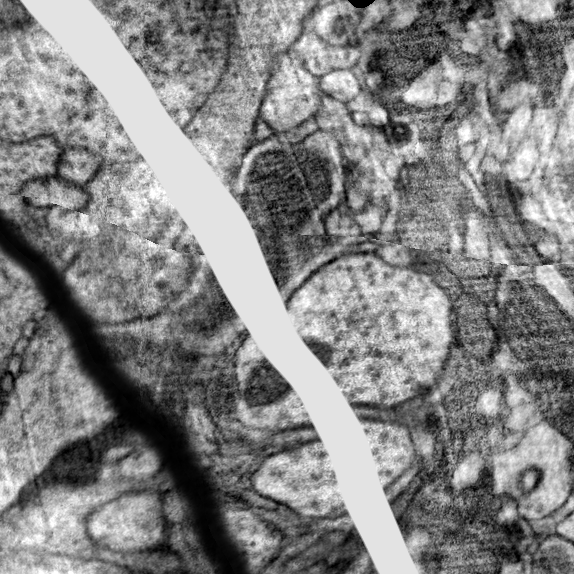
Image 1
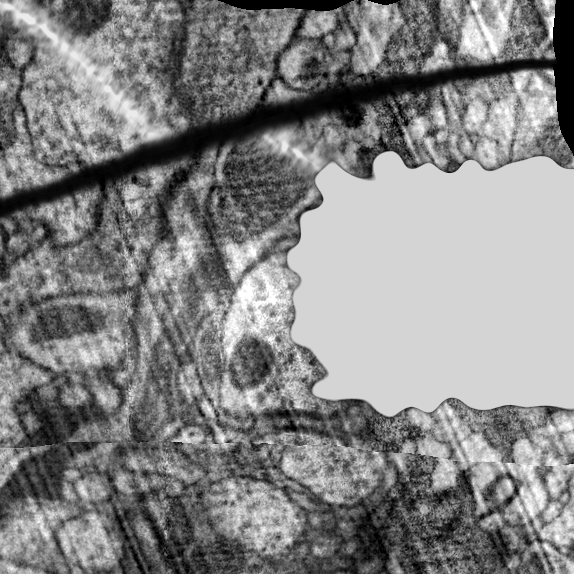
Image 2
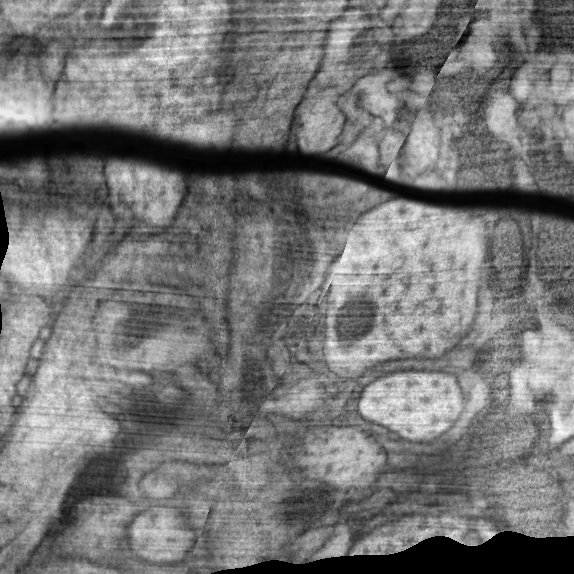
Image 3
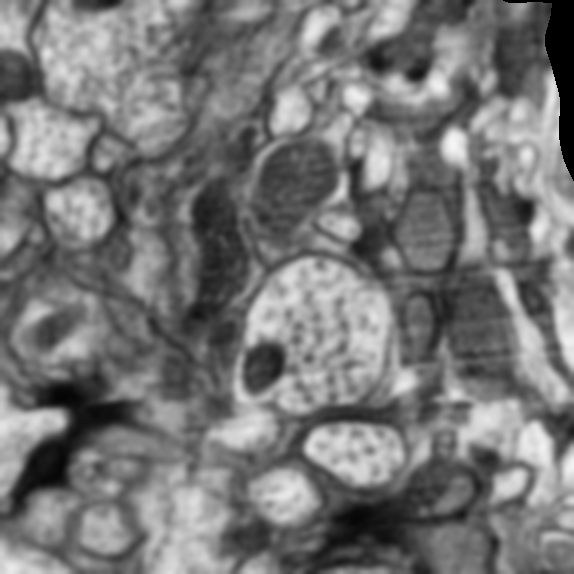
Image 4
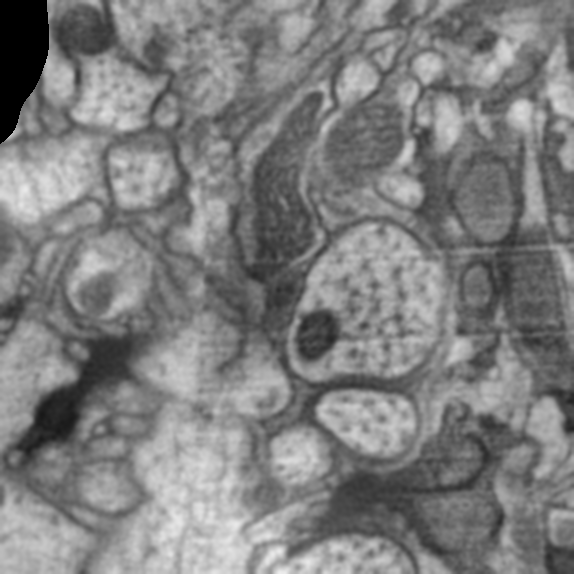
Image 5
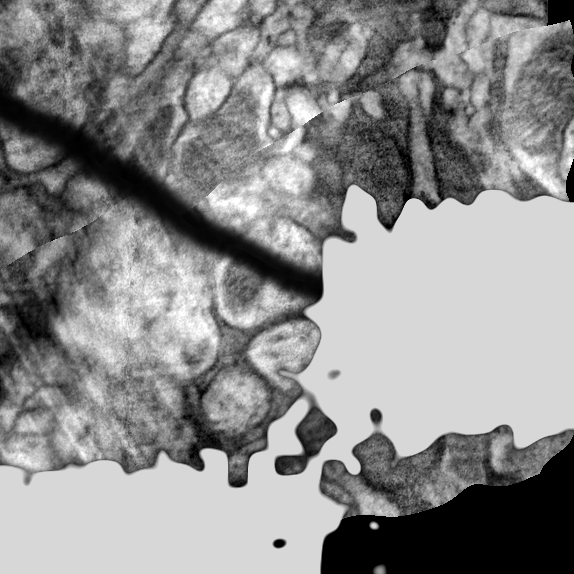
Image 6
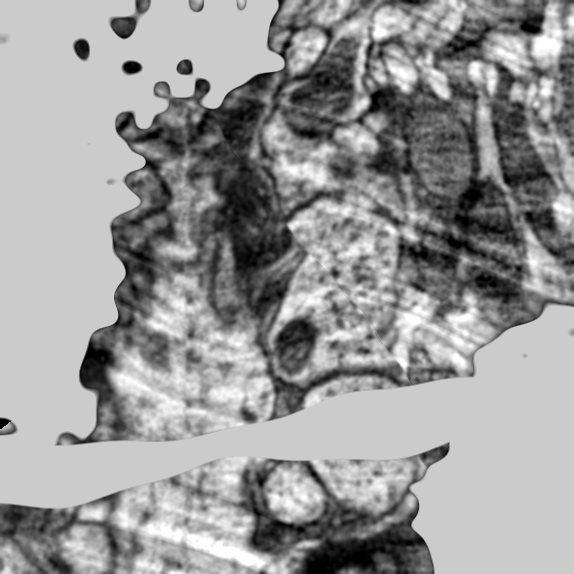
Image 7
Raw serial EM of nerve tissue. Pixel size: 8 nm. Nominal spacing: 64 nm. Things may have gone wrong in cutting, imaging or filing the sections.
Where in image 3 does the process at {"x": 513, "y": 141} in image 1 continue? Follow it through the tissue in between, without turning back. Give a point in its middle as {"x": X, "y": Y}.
{"x": 560, "y": 73}

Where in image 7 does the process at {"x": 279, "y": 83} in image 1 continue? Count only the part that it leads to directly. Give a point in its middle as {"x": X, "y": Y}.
{"x": 305, "y": 49}

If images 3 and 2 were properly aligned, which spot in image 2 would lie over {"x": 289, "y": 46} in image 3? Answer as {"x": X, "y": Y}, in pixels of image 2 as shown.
{"x": 237, "y": 65}

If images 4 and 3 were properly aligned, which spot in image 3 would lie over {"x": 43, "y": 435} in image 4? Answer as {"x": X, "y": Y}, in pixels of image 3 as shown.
{"x": 87, "y": 445}

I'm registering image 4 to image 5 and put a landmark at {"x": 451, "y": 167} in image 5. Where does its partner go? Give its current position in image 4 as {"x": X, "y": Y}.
{"x": 388, "y": 197}

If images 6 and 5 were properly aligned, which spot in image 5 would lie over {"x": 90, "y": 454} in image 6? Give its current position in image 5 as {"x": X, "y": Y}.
{"x": 156, "y": 486}

